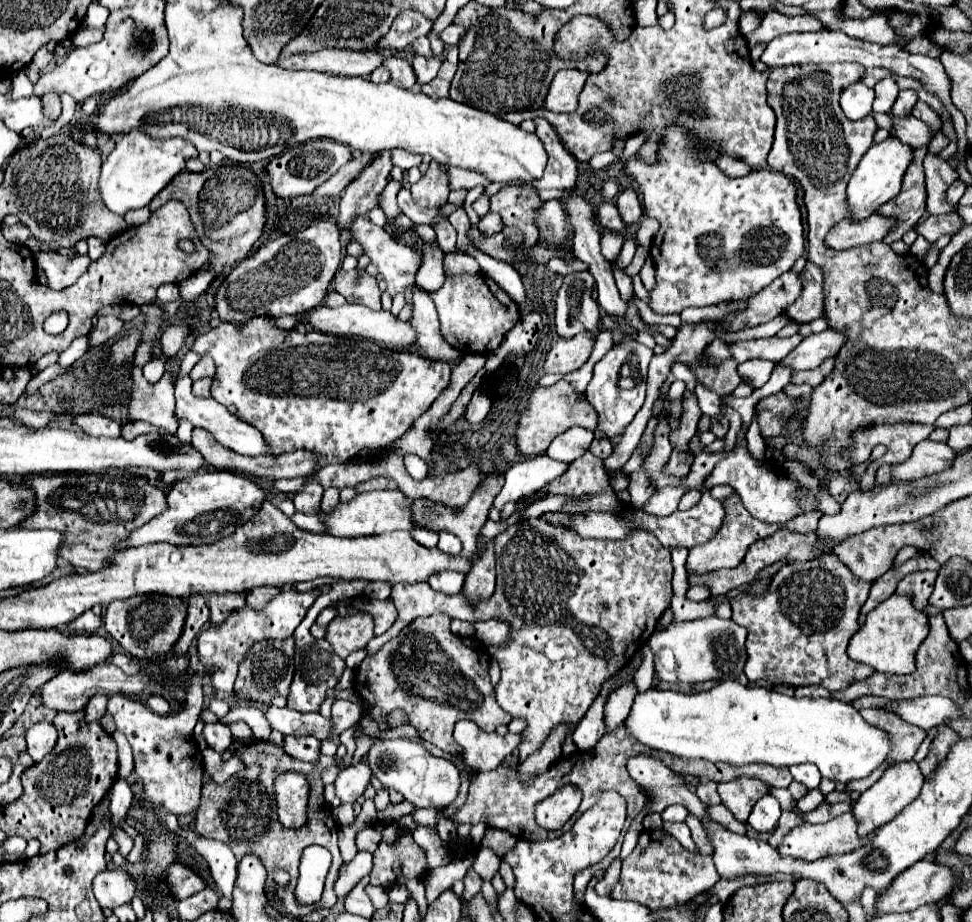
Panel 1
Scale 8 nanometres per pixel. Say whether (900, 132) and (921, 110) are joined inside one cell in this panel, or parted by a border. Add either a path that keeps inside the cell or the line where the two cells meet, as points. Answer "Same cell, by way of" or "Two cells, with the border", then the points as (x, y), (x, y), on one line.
Two cells, with the border (912, 115), (915, 118), (921, 119), (923, 122), (926, 122), (930, 126), (930, 129), (934, 133), (936, 133)

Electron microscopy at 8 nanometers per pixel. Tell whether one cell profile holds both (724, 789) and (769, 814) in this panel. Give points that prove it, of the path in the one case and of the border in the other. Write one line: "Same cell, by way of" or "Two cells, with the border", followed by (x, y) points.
Two cells, with the border (745, 823), (746, 819), (750, 816), (753, 806), (768, 793)

